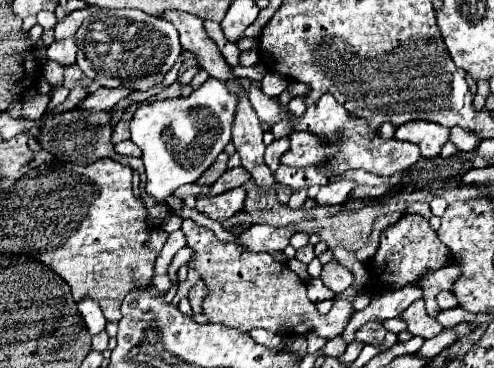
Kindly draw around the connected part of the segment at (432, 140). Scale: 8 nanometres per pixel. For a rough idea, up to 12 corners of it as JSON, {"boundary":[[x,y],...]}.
{"boundary":[[424,120],[408,122],[396,140],[418,144],[424,158],[438,156],[450,128]]}

